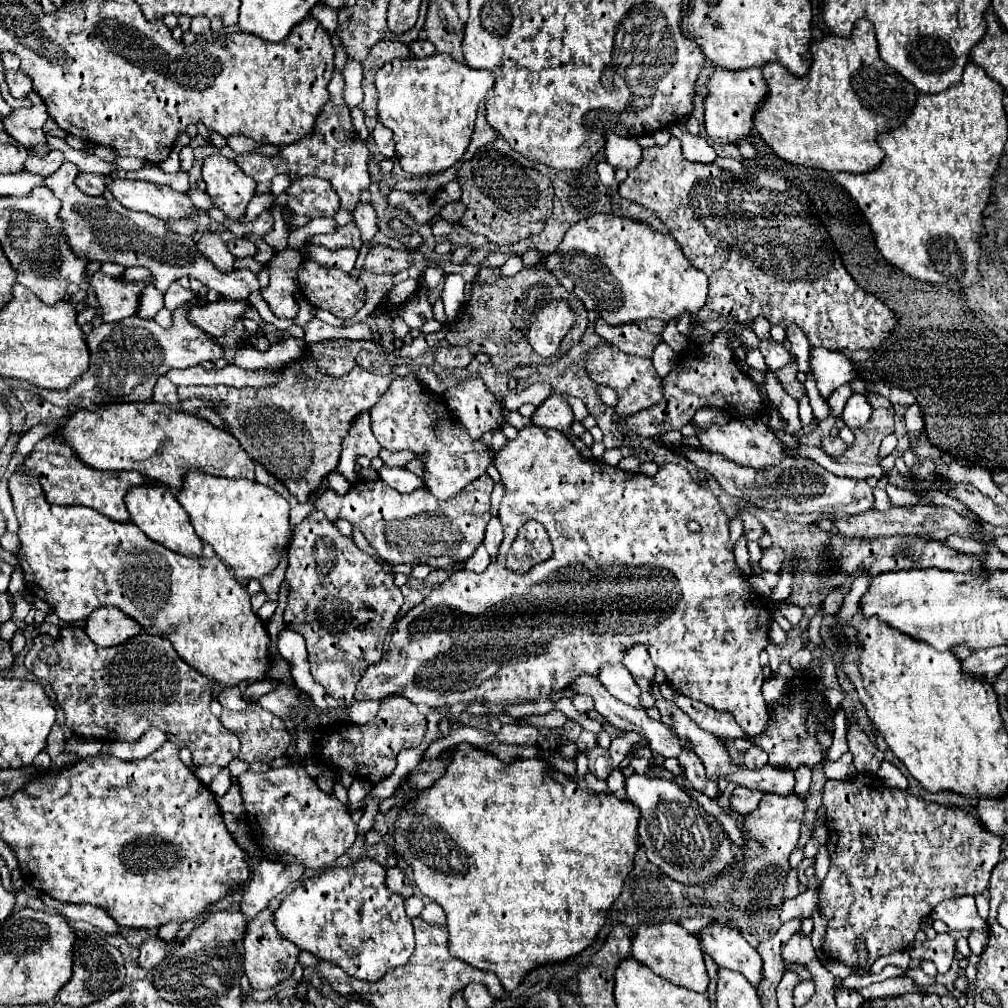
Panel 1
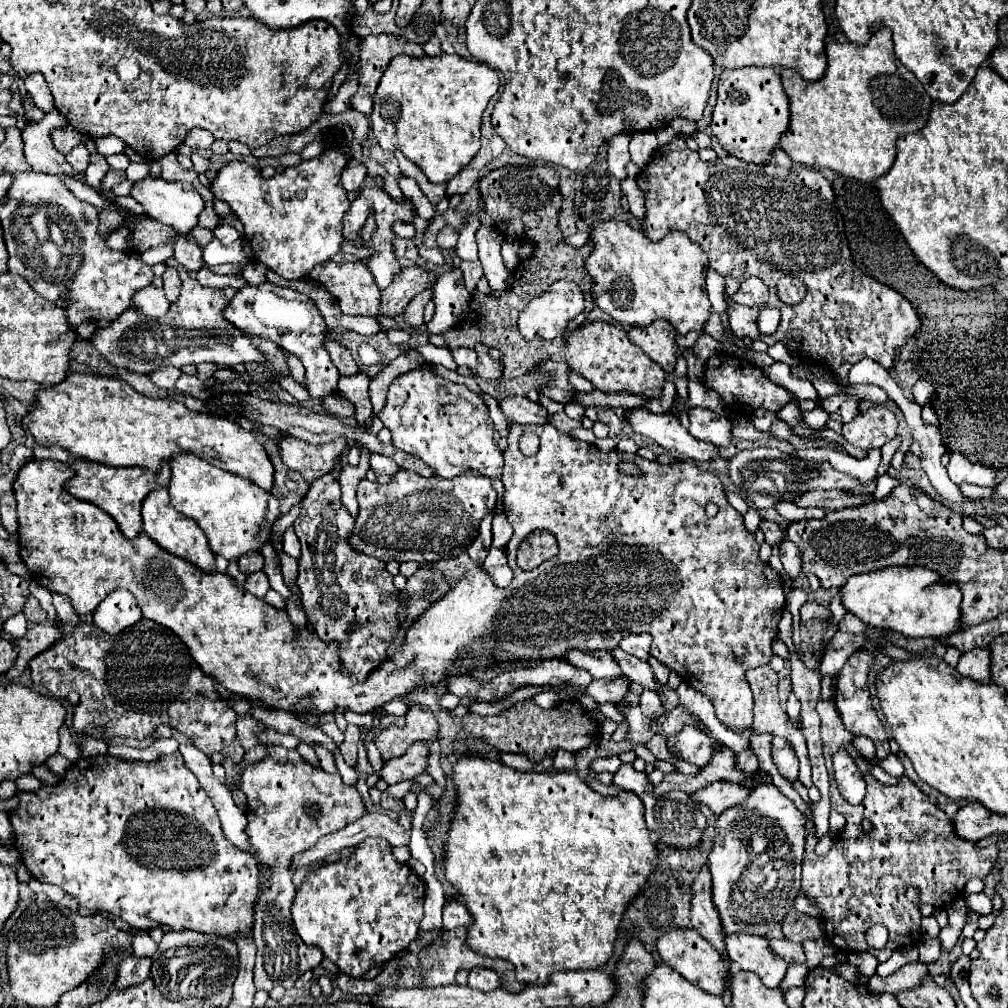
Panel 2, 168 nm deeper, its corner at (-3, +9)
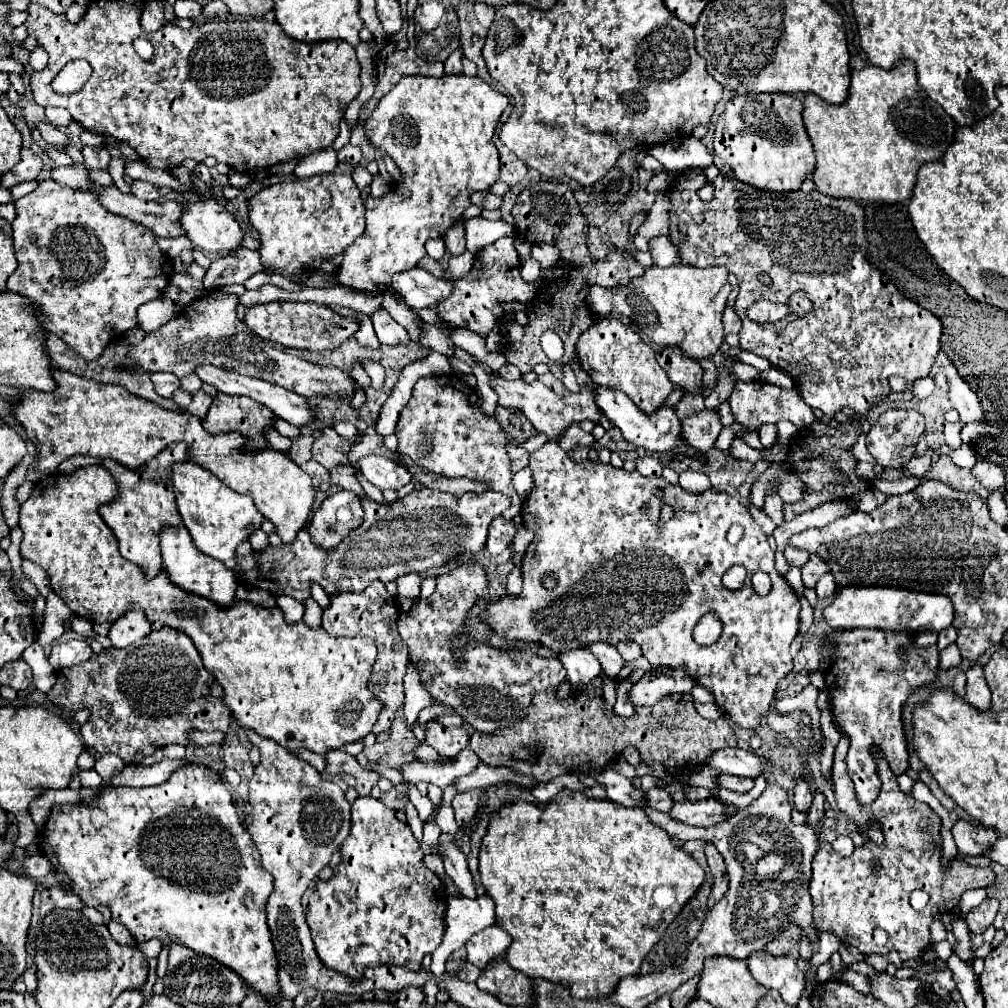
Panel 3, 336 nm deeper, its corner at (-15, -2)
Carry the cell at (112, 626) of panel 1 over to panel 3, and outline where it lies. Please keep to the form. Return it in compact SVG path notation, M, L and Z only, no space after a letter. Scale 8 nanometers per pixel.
M130 611L128 615L122 615L116 623L110 627L110 641L114 647L128 647L140 639L144 639L152 627L148 625L148 619L142 611Z

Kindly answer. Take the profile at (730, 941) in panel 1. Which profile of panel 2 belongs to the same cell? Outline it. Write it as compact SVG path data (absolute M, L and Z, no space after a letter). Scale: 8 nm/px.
M728 934L726 952L740 970L756 972L768 988L778 988L788 968L788 962L784 962L768 946L768 938L762 938L762 936Z

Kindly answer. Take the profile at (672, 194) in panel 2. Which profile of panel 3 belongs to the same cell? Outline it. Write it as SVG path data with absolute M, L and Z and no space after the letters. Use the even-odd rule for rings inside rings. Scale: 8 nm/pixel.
M688 169L668 189L672 195L670 239L678 247L684 263L696 267L724 265L738 277L740 295L736 299L736 313L742 321L738 333L740 349L752 351L768 359L774 367L786 371L792 377L798 395L812 409L824 411L826 417L832 417L846 405L852 407L856 415L864 415L872 407L872 399L878 395L888 395L892 401L910 401L914 397L914 381L926 377L934 365L940 349L942 323L928 309L906 299L898 285L884 277L880 269L872 267L870 259L866 259L868 241L864 209L852 199L832 199L818 191L812 191L810 195L804 191L792 191L792 195L764 195L762 191L750 191L750 187L742 187L740 181L722 175L712 181L712 201L704 203L698 197L698 189L702 189L704 183L708 183L708 179L700 169ZM760 271L772 277L772 287L758 281ZM796 291L804 291L810 297L814 307L808 315L786 315L786 319L768 325L746 319L746 309L754 301L770 299L776 303L788 303L790 295ZM890 375L902 375L908 381L908 389L894 395L888 385Z

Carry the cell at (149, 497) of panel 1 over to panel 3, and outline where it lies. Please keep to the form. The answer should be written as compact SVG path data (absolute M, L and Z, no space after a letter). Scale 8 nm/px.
M164 527L160 533L160 547L162 547L162 559L164 559L164 571L172 585L180 587L182 591L190 595L204 597L220 607L230 607L234 601L234 593L238 589L238 581L232 569L228 569L224 563L210 559L202 551L196 551L196 545L192 543L192 537L188 535L186 527Z

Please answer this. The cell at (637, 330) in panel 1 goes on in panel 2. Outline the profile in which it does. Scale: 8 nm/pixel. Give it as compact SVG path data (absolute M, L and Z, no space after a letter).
M654 320L654 324L648 324L648 326L632 326L628 330L628 336L666 372L674 370L676 330L672 328L672 324L668 324L668 320Z

